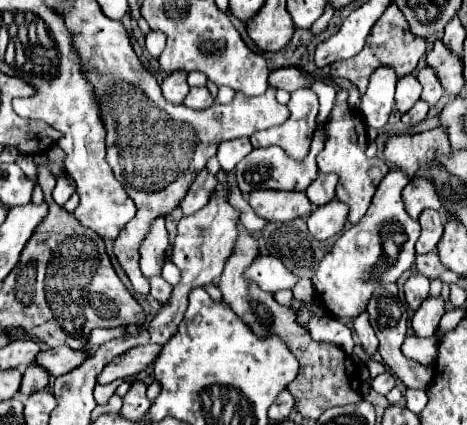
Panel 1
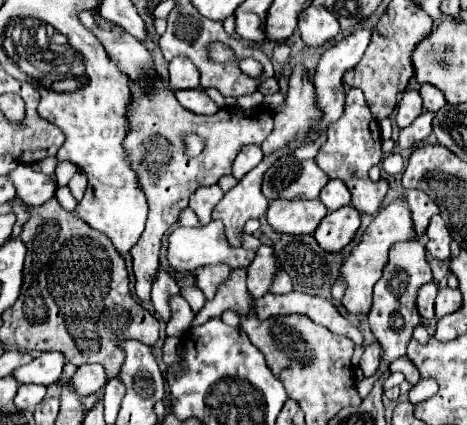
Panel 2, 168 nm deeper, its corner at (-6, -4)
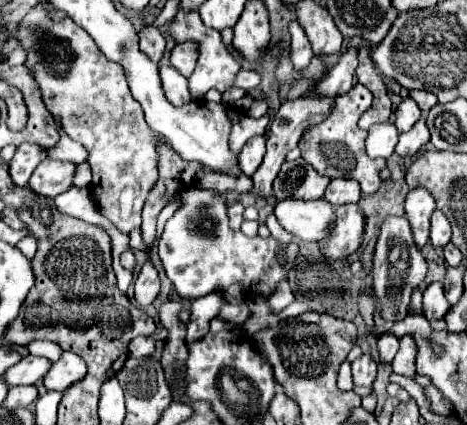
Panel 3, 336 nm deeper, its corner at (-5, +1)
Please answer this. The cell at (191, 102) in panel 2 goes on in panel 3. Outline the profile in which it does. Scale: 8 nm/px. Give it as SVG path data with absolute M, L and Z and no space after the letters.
M161 65L161 83L163 83L163 87L165 87L165 97L167 97L173 105L181 107L181 105L193 101L193 97L191 97L191 93L189 93L189 83L187 83L187 79L185 79L175 67L171 67L171 65Z

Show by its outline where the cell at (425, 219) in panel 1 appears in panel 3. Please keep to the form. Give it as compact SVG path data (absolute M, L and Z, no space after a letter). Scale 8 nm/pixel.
M433 211L431 215L431 237L429 237L433 247L445 247L451 241L451 225L447 217L441 211Z

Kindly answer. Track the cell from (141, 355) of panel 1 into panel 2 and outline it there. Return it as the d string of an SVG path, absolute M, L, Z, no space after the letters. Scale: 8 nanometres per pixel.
M82 364L76 370L74 380L70 380L70 388L74 388L78 396L90 396L104 386L106 386L106 374L100 364Z

